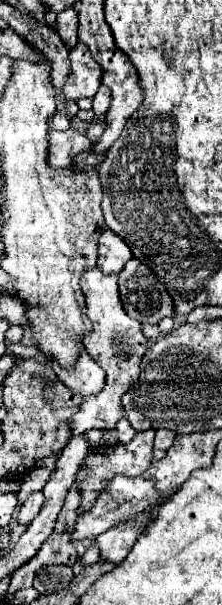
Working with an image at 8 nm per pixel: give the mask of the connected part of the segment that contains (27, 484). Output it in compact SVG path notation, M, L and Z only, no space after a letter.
M48 458L48 460L44 462L44 470L36 468L36 470L32 470L32 472L26 476L26 480L22 482L22 488L20 488L18 494L16 494L19 506L28 498L28 494L44 488L44 484L49 480L50 472L54 470L54 462L56 462L56 458Z

